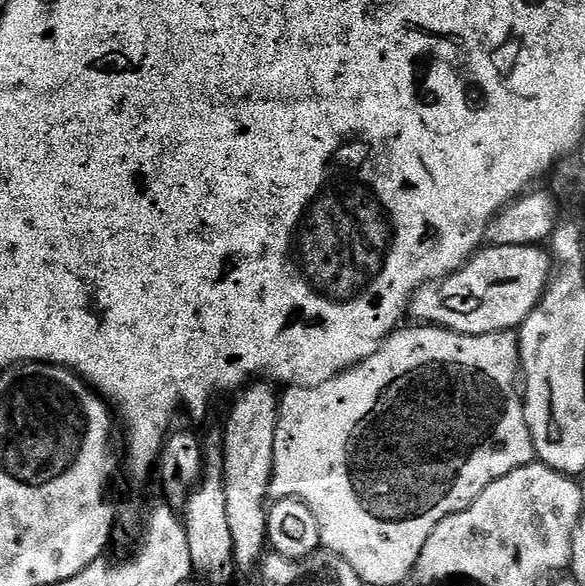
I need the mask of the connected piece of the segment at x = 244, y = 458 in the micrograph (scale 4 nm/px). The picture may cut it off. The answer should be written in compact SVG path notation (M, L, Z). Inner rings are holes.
M252 382L235 393L228 421L222 427L224 437L224 481L226 482L226 515L230 522L230 538L234 540L234 558L237 569L255 569L266 552L268 544L268 508L264 500L269 499L268 486L274 470L274 434L280 417L278 392L271 383Z

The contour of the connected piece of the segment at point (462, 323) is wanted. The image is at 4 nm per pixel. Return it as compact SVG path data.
M484 246L458 271L420 288L412 298L410 316L421 325L449 328L467 336L516 330L538 306L553 272L553 261L543 247Z

